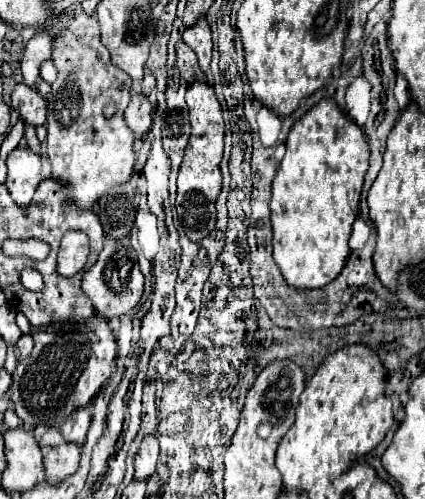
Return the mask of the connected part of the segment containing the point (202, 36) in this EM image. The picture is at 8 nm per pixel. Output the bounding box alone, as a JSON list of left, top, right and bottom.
[182,16,212,72]

